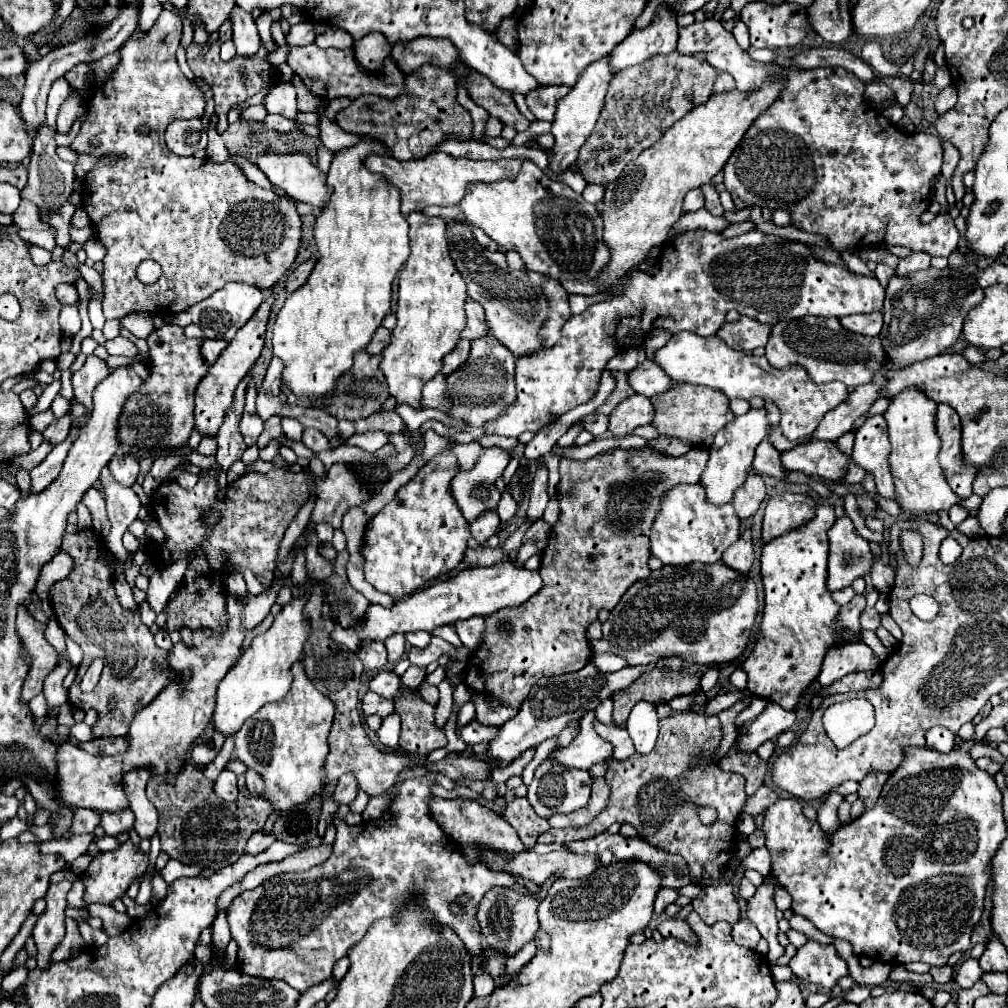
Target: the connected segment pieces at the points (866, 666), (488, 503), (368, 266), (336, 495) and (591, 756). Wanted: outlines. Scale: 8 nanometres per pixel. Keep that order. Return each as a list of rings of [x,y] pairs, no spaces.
[[[863,642],[833,646],[825,654],[823,668],[819,674],[819,684],[829,686],[835,680],[847,676],[849,672],[873,670],[877,666],[879,666],[879,658]]]
[[[487,448],[473,470],[459,470],[451,482],[451,492],[459,504],[465,520],[475,520],[483,508],[495,508],[501,494],[495,488],[495,480],[507,468],[511,456],[501,448]]]
[[[359,140],[357,144],[333,152],[331,168],[327,172],[327,186],[333,190],[329,204],[315,220],[313,236],[317,244],[317,264],[307,282],[289,294],[283,308],[277,312],[273,326],[273,354],[285,362],[283,382],[303,400],[305,406],[315,406],[315,398],[333,394],[335,380],[353,364],[353,354],[363,350],[381,320],[391,310],[391,286],[397,272],[407,262],[409,224],[399,212],[399,188],[389,184],[385,176],[373,174],[365,168],[365,158],[371,154],[387,154],[389,148],[381,140]]]
[[[337,462],[327,470],[327,476],[317,482],[317,500],[315,510],[311,514],[311,522],[329,522],[335,530],[341,528],[343,514],[353,508],[361,506],[371,498],[371,492],[361,488],[357,476]]]
[[[589,711],[580,720],[581,734],[569,744],[553,750],[551,758],[567,768],[589,770],[597,762],[605,762],[611,756],[611,744],[605,742],[594,730],[595,711]]]

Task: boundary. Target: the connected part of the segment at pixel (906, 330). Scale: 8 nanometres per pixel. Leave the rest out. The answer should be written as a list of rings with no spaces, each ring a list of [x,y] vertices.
[[[929,268],[927,272],[915,272],[911,278],[893,276],[885,294],[885,324],[879,334],[887,358],[885,370],[901,370],[951,348],[961,336],[965,316],[983,296],[983,288],[967,272],[953,268]]]

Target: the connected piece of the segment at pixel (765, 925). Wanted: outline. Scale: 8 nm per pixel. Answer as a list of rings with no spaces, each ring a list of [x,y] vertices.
[[[761,884],[755,892],[755,896],[751,896],[747,900],[747,910],[745,916],[757,926],[757,930],[761,932],[761,936],[769,942],[769,954],[767,960],[771,964],[777,962],[777,958],[785,952],[783,946],[779,946],[777,942],[777,918],[775,918],[775,904],[773,904],[773,884]]]

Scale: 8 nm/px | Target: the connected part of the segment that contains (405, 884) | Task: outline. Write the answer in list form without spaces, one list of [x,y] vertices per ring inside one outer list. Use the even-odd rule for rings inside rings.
[[[423,778],[405,780],[399,786],[389,814],[371,822],[371,828],[369,821],[349,826],[334,818],[337,840],[327,862],[307,872],[277,874],[259,888],[235,898],[229,906],[227,922],[233,940],[239,944],[237,964],[241,972],[265,980],[283,980],[303,994],[311,986],[331,980],[333,964],[347,956],[349,948],[367,934],[369,926],[379,918],[397,916],[401,904],[409,900],[415,900],[419,906],[423,904],[437,922],[449,926],[465,942],[469,952],[479,958],[483,950],[481,930],[477,928],[477,920],[473,920],[473,912],[489,888],[509,886],[541,900],[553,880],[545,882],[541,890],[531,892],[519,886],[507,872],[497,872],[483,864],[475,864],[473,868],[465,864],[461,850],[457,850],[459,846],[449,844],[445,832],[429,816],[427,804],[433,784]],[[459,894],[467,894],[471,900],[463,904],[465,914],[461,918],[449,912],[449,904]]]

